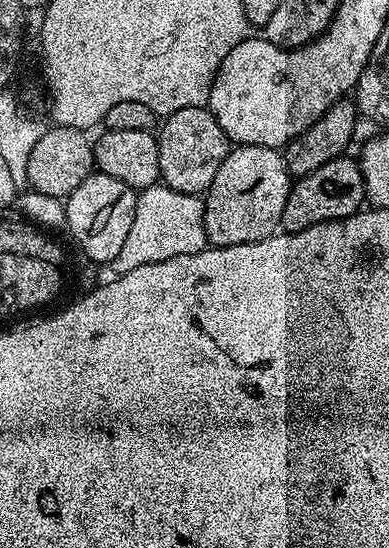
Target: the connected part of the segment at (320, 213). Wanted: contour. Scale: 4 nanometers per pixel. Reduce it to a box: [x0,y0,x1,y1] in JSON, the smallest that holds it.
[280,157,364,232]

